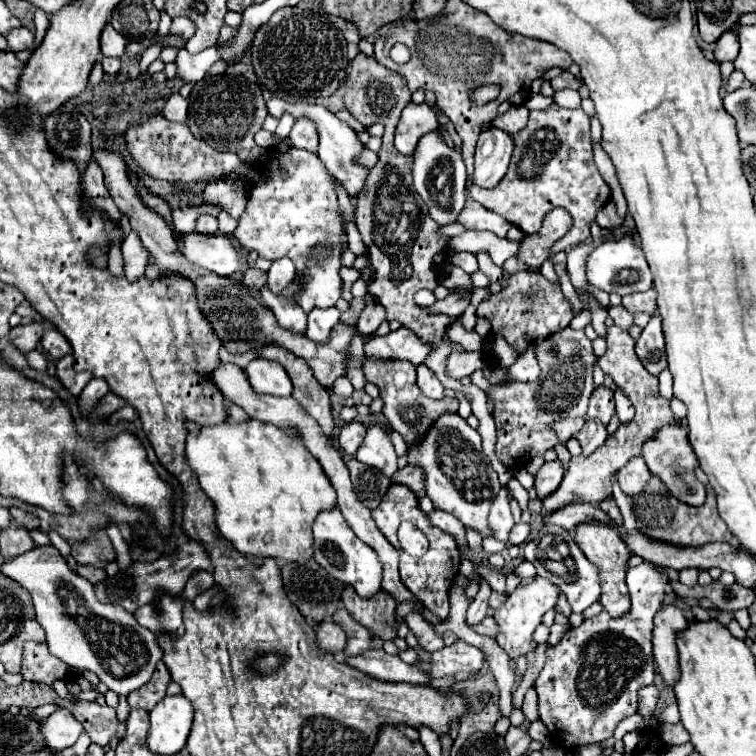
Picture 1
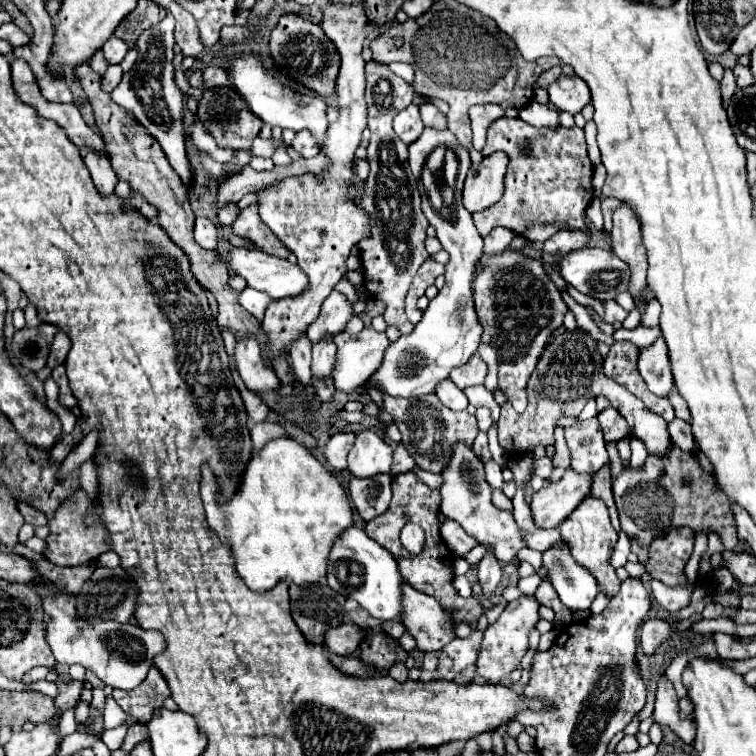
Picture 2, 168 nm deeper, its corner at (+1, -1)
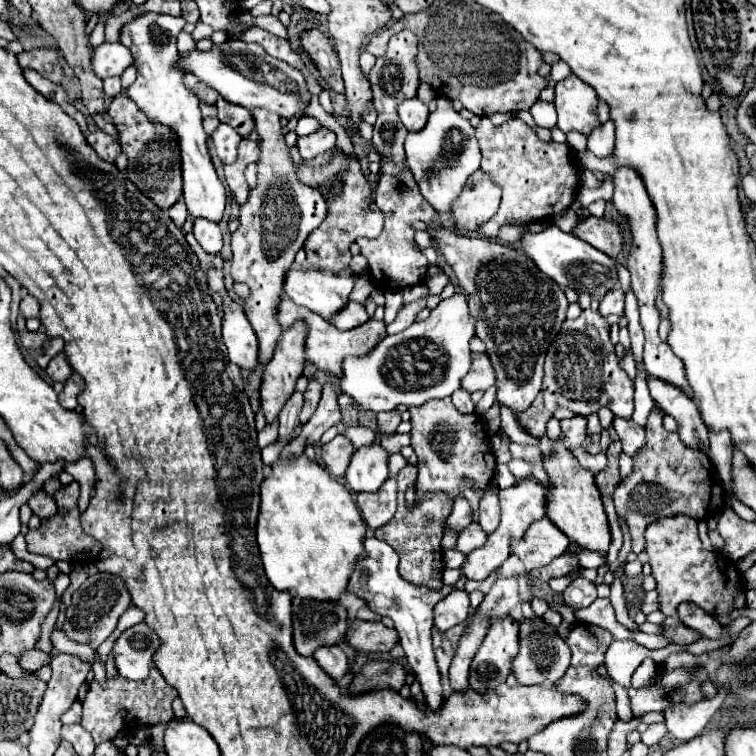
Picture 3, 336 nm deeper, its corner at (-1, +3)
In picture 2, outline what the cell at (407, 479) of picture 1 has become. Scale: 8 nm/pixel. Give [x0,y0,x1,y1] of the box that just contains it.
[390,443,416,477]

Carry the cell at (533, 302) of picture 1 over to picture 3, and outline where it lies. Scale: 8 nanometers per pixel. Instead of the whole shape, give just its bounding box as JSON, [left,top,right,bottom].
[432,227,568,413]

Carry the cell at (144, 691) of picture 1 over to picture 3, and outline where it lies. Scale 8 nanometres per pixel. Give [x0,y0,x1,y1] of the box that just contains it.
[82,667,178,743]

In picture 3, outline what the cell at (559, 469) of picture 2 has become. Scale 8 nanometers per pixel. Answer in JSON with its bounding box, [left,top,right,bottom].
[560,415,588,449]

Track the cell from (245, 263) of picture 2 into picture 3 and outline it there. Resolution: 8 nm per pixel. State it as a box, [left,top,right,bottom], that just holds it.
[284,271,354,323]

